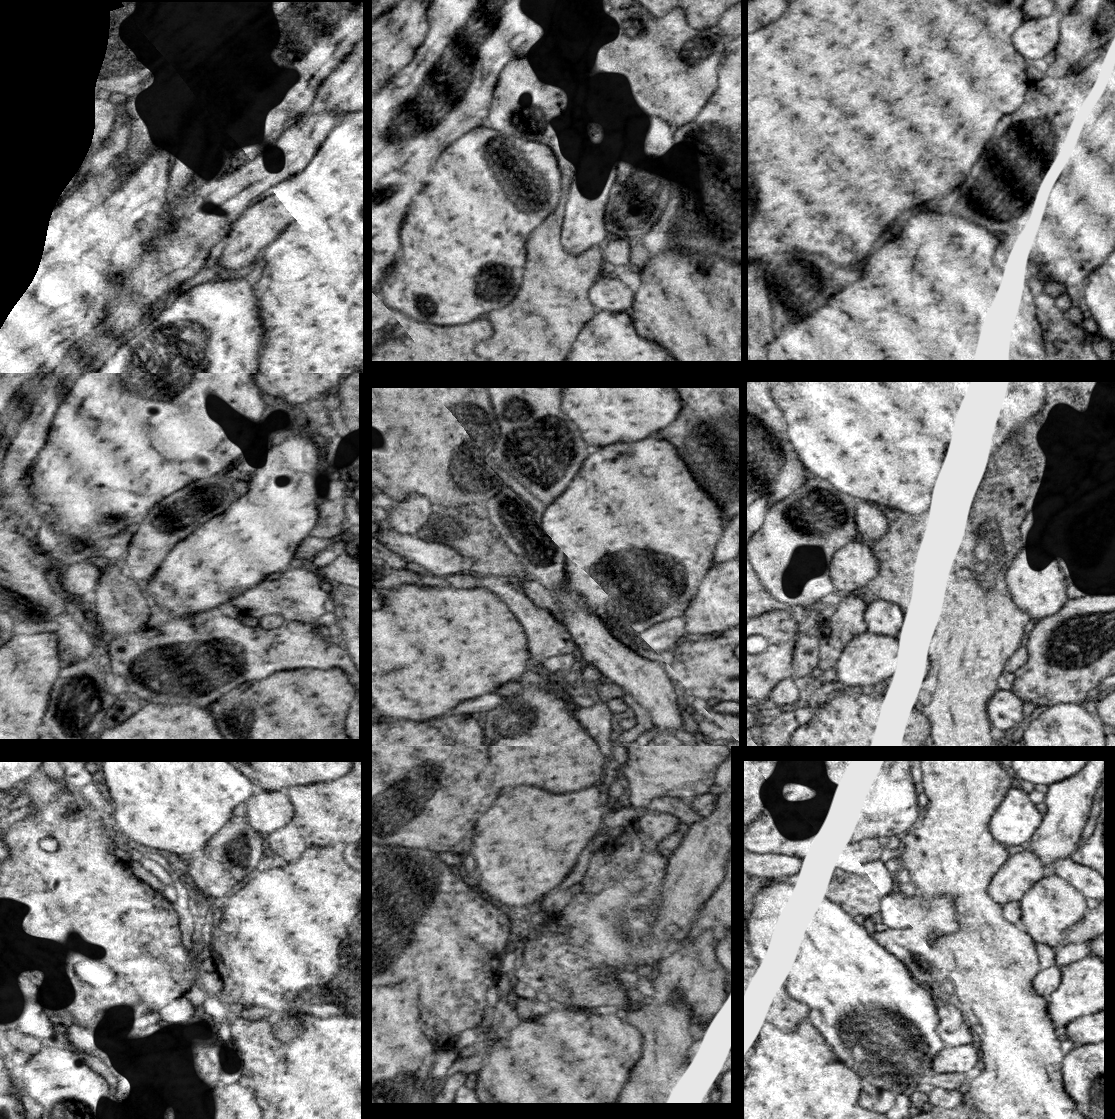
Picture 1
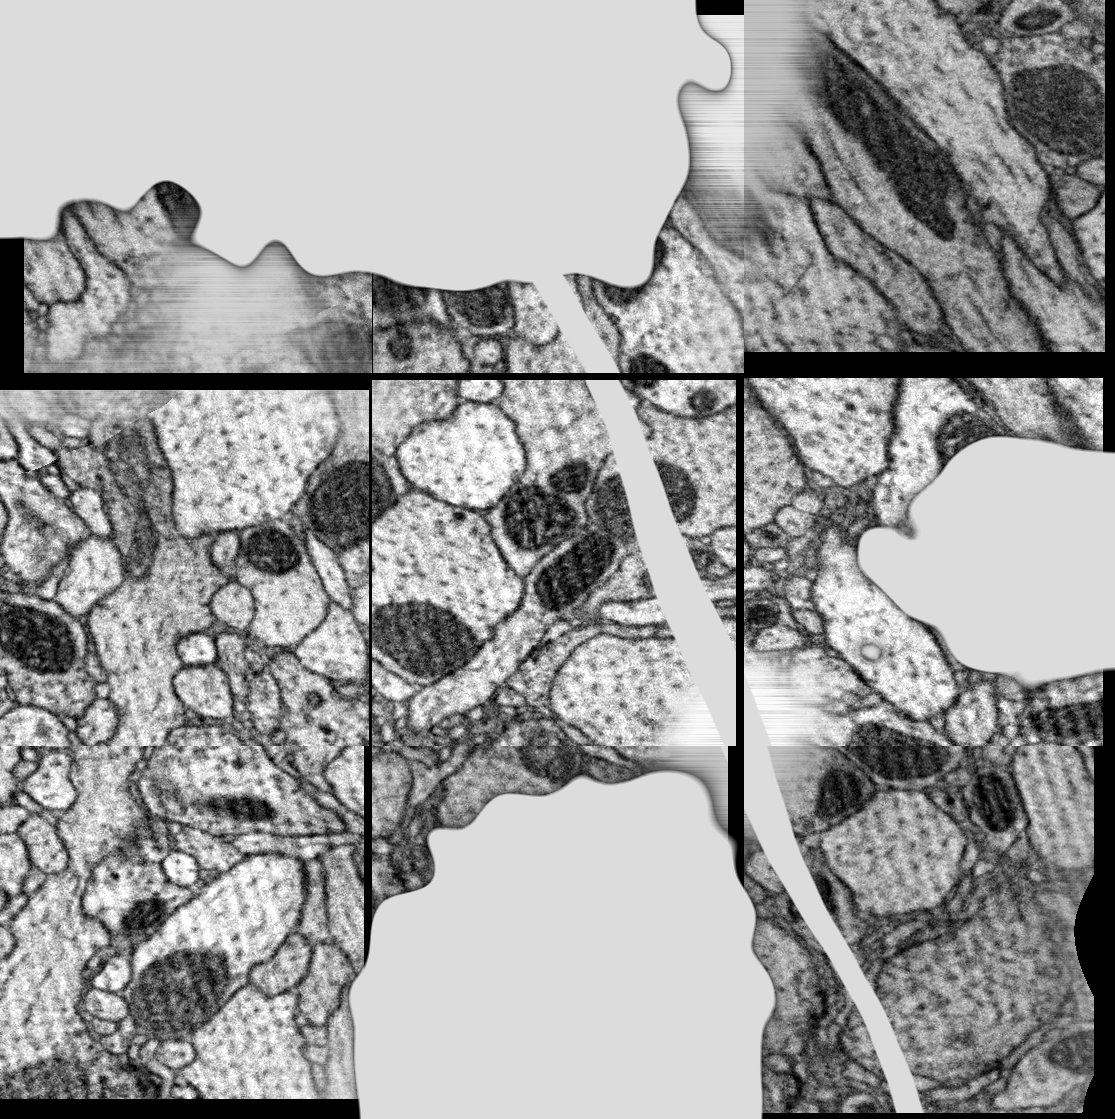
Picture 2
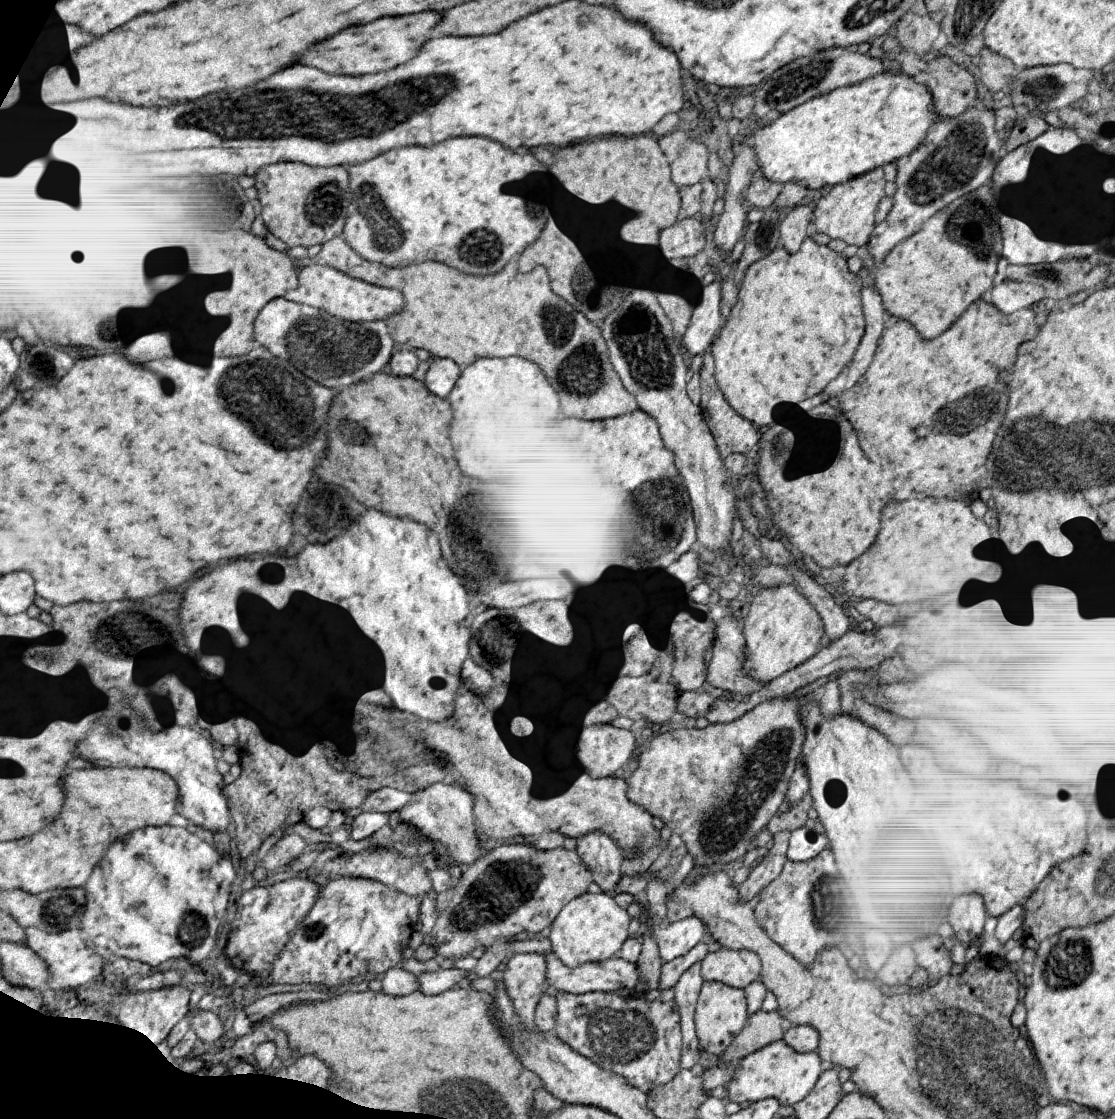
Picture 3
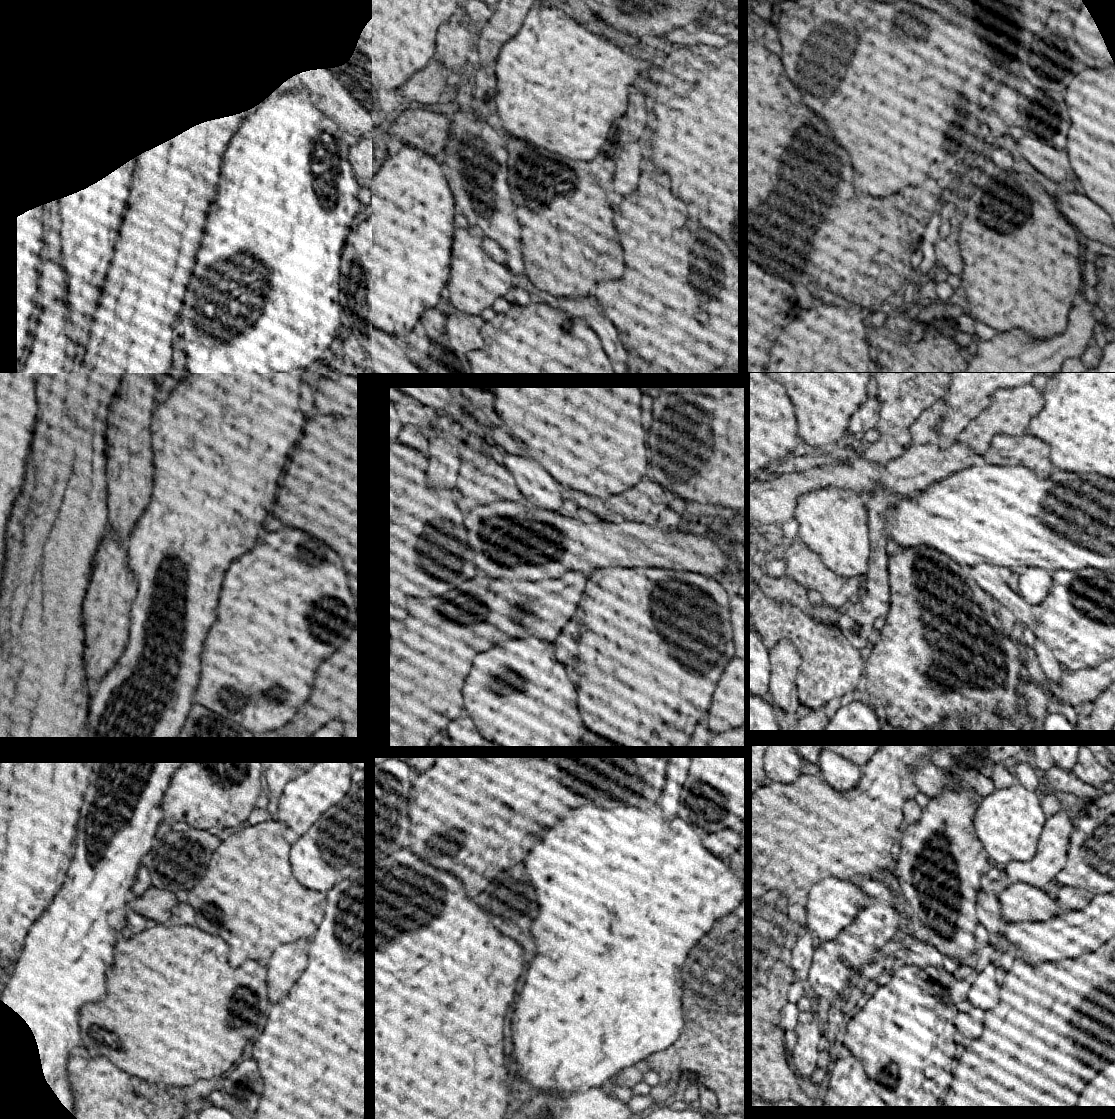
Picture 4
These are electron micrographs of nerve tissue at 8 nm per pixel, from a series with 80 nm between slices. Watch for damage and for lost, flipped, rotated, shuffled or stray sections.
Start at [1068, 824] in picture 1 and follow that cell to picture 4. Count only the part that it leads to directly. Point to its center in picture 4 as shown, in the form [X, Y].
[1050, 858]

